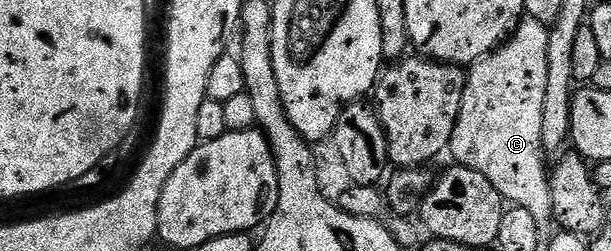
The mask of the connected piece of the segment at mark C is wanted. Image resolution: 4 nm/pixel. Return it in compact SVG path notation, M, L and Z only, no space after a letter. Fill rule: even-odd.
M528 18L522 19L520 23L512 29L511 35L500 46L493 49L488 56L477 60L473 64L468 65L467 75L465 77L465 89L463 90L463 106L459 106L459 118L455 122L455 130L451 134L451 142L447 149L448 155L453 155L458 165L463 168L470 168L479 174L483 174L483 178L487 178L487 182L491 182L491 186L495 186L495 190L499 190L499 194L514 208L522 208L527 210L527 214L531 214L531 218L535 218L535 226L539 226L542 234L549 232L549 224L554 223L553 218L553 199L551 198L551 186L549 185L550 169L545 168L547 157L545 151L541 148L541 135L543 134L543 97L547 94L547 38L549 30L547 25L538 20Z

